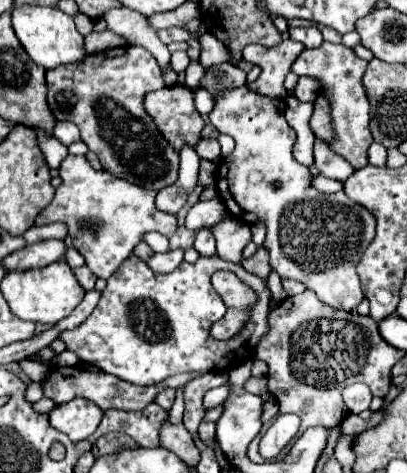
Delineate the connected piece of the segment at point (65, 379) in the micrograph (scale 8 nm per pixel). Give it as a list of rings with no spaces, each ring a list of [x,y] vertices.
[[[53,368],[51,374],[47,376],[47,380],[43,380],[43,388],[45,388],[45,396],[51,398],[55,404],[63,404],[63,402],[73,400],[75,396],[81,396],[81,398],[95,402],[101,410],[109,410],[109,408],[143,410],[145,406],[149,406],[155,400],[157,392],[161,392],[163,388],[167,388],[167,386],[179,388],[197,376],[201,376],[201,374],[175,374],[175,376],[171,376],[163,382],[151,384],[151,386],[135,386],[135,384],[129,384],[129,382],[119,380],[119,378],[105,374],[105,372],[87,372],[83,368]]]

